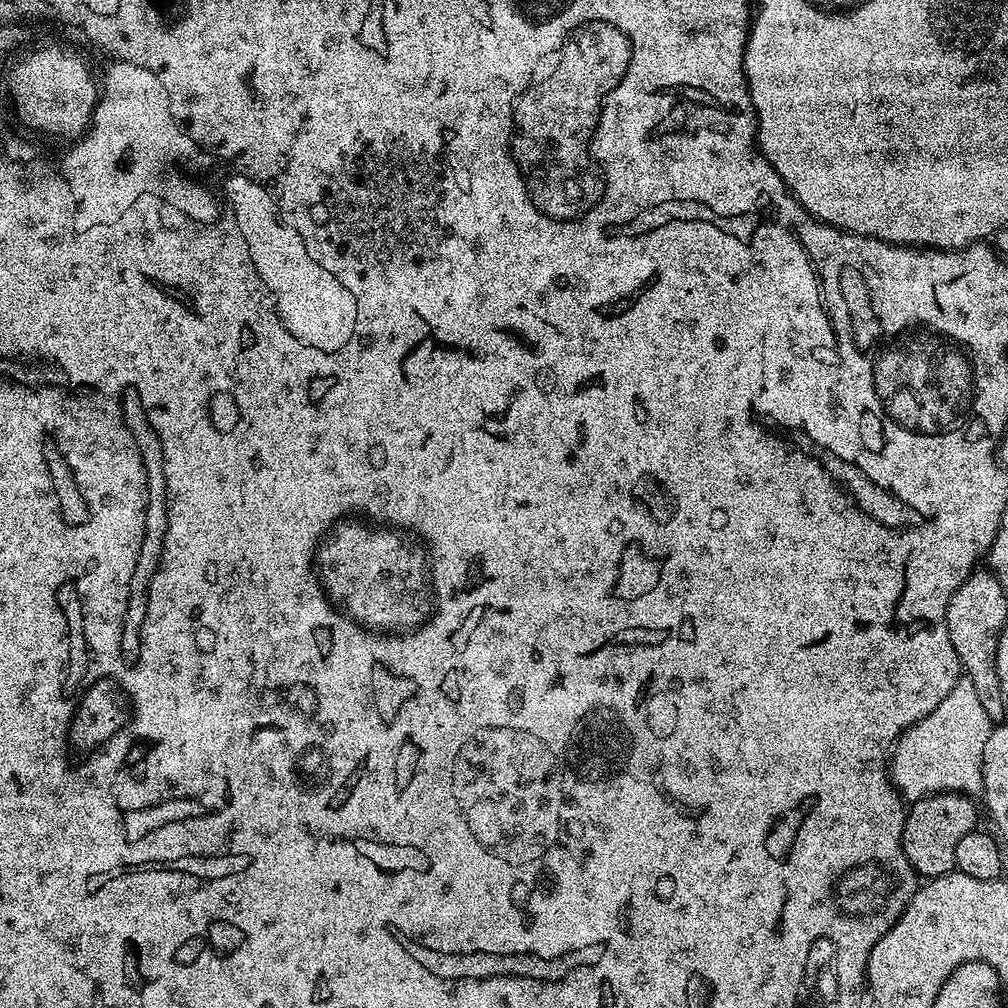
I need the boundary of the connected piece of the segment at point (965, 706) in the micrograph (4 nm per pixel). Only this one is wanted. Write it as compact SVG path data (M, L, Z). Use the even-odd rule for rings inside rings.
M962 678L914 726L905 728L890 753L892 785L905 801L921 800L939 792L961 792L963 796L979 797L982 786L982 749L990 738L994 722L986 714L974 686Z

